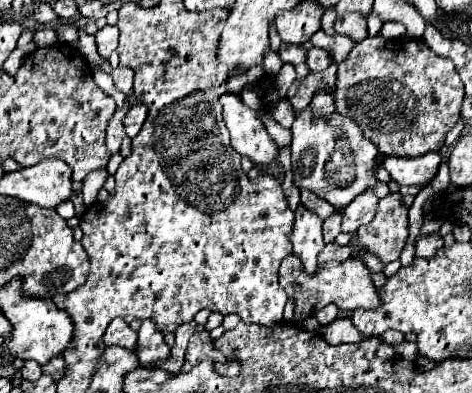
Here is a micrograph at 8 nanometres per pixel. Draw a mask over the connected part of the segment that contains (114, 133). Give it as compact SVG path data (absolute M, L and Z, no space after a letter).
M127 103L125 107L117 109L117 111L115 111L115 115L113 115L113 117L111 117L111 121L109 121L109 127L107 127L107 149L109 149L109 153L111 153L111 155L119 153L121 141L123 141L123 137L125 137L123 117L125 117L127 109L129 109L129 103Z

